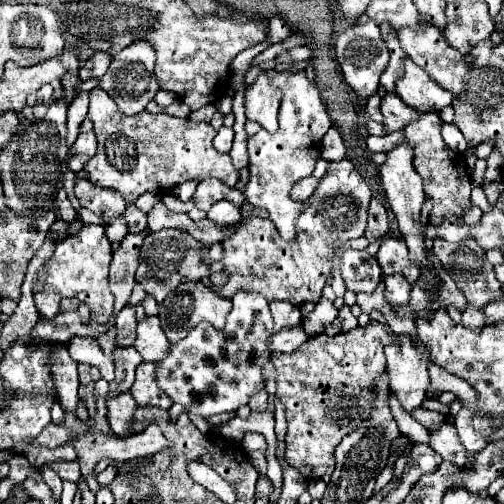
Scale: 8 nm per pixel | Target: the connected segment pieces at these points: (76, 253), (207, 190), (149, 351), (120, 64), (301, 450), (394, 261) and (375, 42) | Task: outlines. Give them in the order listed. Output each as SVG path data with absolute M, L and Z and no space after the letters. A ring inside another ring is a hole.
M83 226L77 234L67 236L63 242L57 244L55 254L49 262L49 278L45 278L45 286L41 292L35 294L35 302L39 314L47 320L53 320L59 302L63 298L77 298L89 306L89 312L97 324L107 324L113 318L113 294L109 290L109 264L113 260L111 242L105 236L103 226Z
M203 180L195 194L193 194L193 200L195 200L195 206L199 210L209 210L215 202L219 200L229 200L233 202L235 206L241 206L245 202L245 196L241 190L237 188L227 188L223 182L219 180Z
M147 316L137 324L135 350L141 354L143 362L161 362L171 352L171 344L161 330L157 316Z
M135 40L113 58L113 62L111 62L109 70L105 72L105 76L101 78L99 86L103 86L103 90L109 92L109 96L117 102L117 106L123 114L141 112L141 110L145 110L147 102L155 98L155 94L159 90L157 78L153 74L153 66L155 66L155 50L151 48L151 44L147 44L147 40Z
M371 320L365 328L357 326L355 330L341 332L333 338L325 334L311 336L303 348L293 354L275 352L271 356L277 370L277 398L285 406L287 418L285 460L307 480L319 480L333 472L333 452L339 440L359 428L359 424L371 414L375 398L371 384L385 370L383 348L395 340L395 334L389 334L379 322ZM325 344L341 346L343 358L337 360L333 354L329 354Z
M385 238L379 248L377 262L379 262L383 274L399 272L405 276L405 280L409 284L415 284L419 280L419 268L409 262L407 246L403 244L401 238Z
M369 20L363 26L351 26L343 34L339 34L337 44L335 44L335 54L337 54L337 60L341 64L347 84L357 92L357 96L361 98L373 96L379 88L379 76L383 74L389 62L389 52L379 34L379 26L373 20Z

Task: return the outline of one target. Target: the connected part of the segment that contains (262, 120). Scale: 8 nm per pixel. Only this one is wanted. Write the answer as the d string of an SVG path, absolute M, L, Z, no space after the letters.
M261 72L253 84L245 88L245 116L261 124L267 132L275 132L279 110L279 92L269 86L267 76Z

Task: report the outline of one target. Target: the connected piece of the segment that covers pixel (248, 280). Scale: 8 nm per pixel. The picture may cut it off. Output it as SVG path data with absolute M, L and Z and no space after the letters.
M343 158L339 162L329 162L325 176L319 180L315 192L305 202L305 210L295 222L295 240L283 240L269 218L247 218L243 226L237 226L231 238L223 240L225 256L221 262L231 276L217 292L231 298L237 290L255 290L269 302L285 300L295 306L317 302L323 286L333 282L331 260L335 256L335 246L341 248L347 240L363 236L369 202L371 190L351 160Z

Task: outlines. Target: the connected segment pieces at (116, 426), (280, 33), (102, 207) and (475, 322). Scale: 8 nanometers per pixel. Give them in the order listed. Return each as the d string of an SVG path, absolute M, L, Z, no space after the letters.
M129 392L119 394L115 398L107 396L107 410L109 410L107 418L109 418L111 430L117 436L121 436L121 438L127 436L127 432L131 428L131 422L133 422L131 414L135 412L135 408L137 408L137 404L135 404L135 400L133 400L133 396Z
M273 16L271 20L269 20L269 24L271 24L271 42L273 44L277 44L277 42L283 42L287 36L291 36L291 28L287 26L287 22L281 18L281 16Z
M75 178L75 198L83 208L89 208L93 214L101 218L115 218L125 212L125 200L119 192L111 192L107 188L99 188L91 184L87 178Z
M467 306L467 310L463 312L463 326L469 328L469 330L473 330L473 332L479 332L483 328L483 324L485 324L483 312Z

